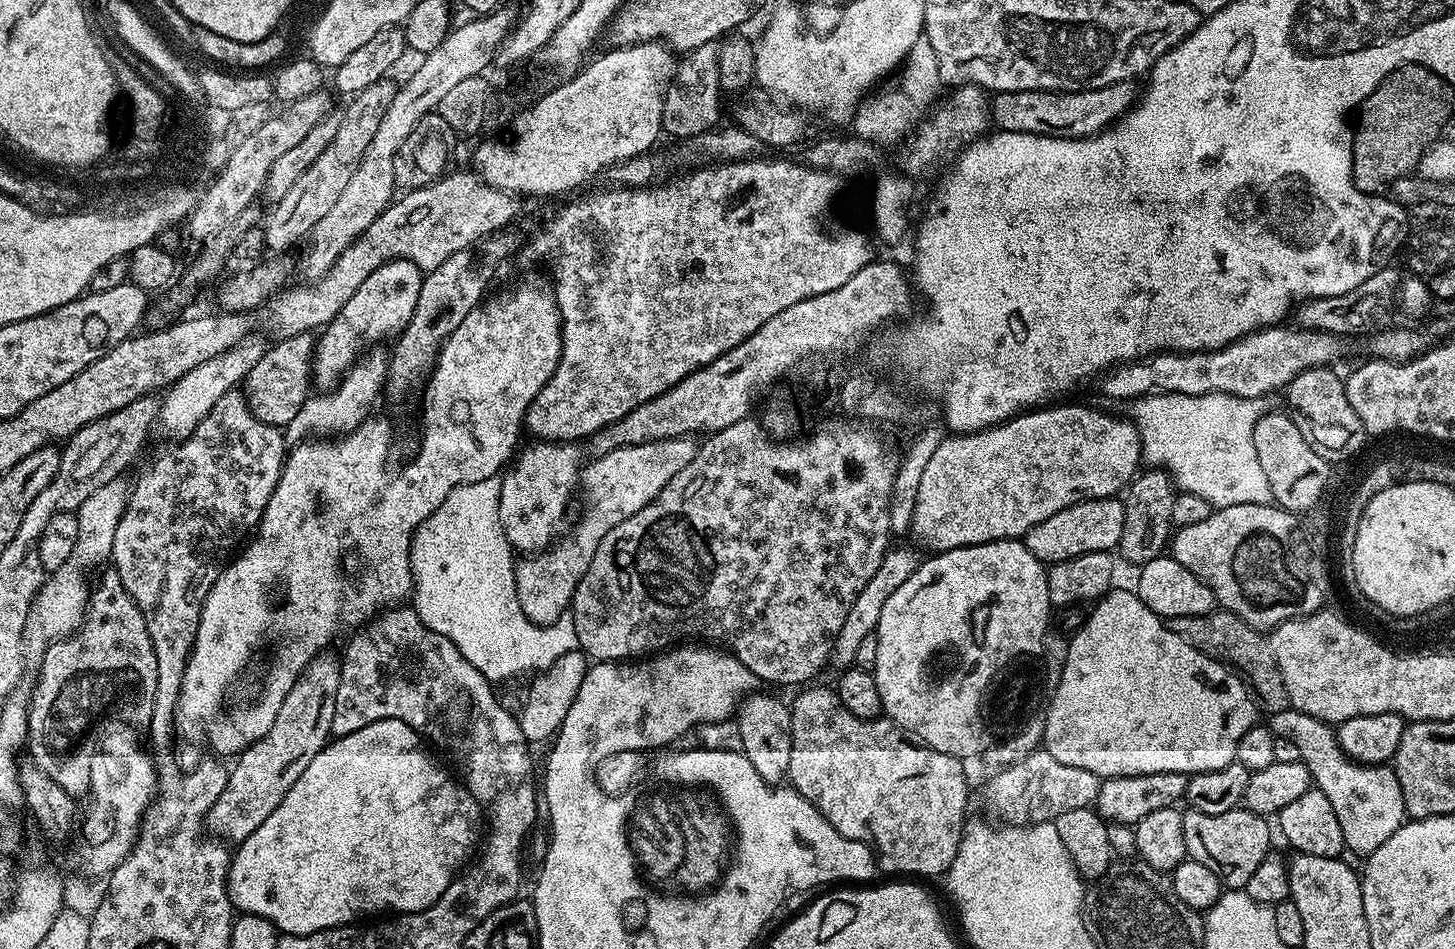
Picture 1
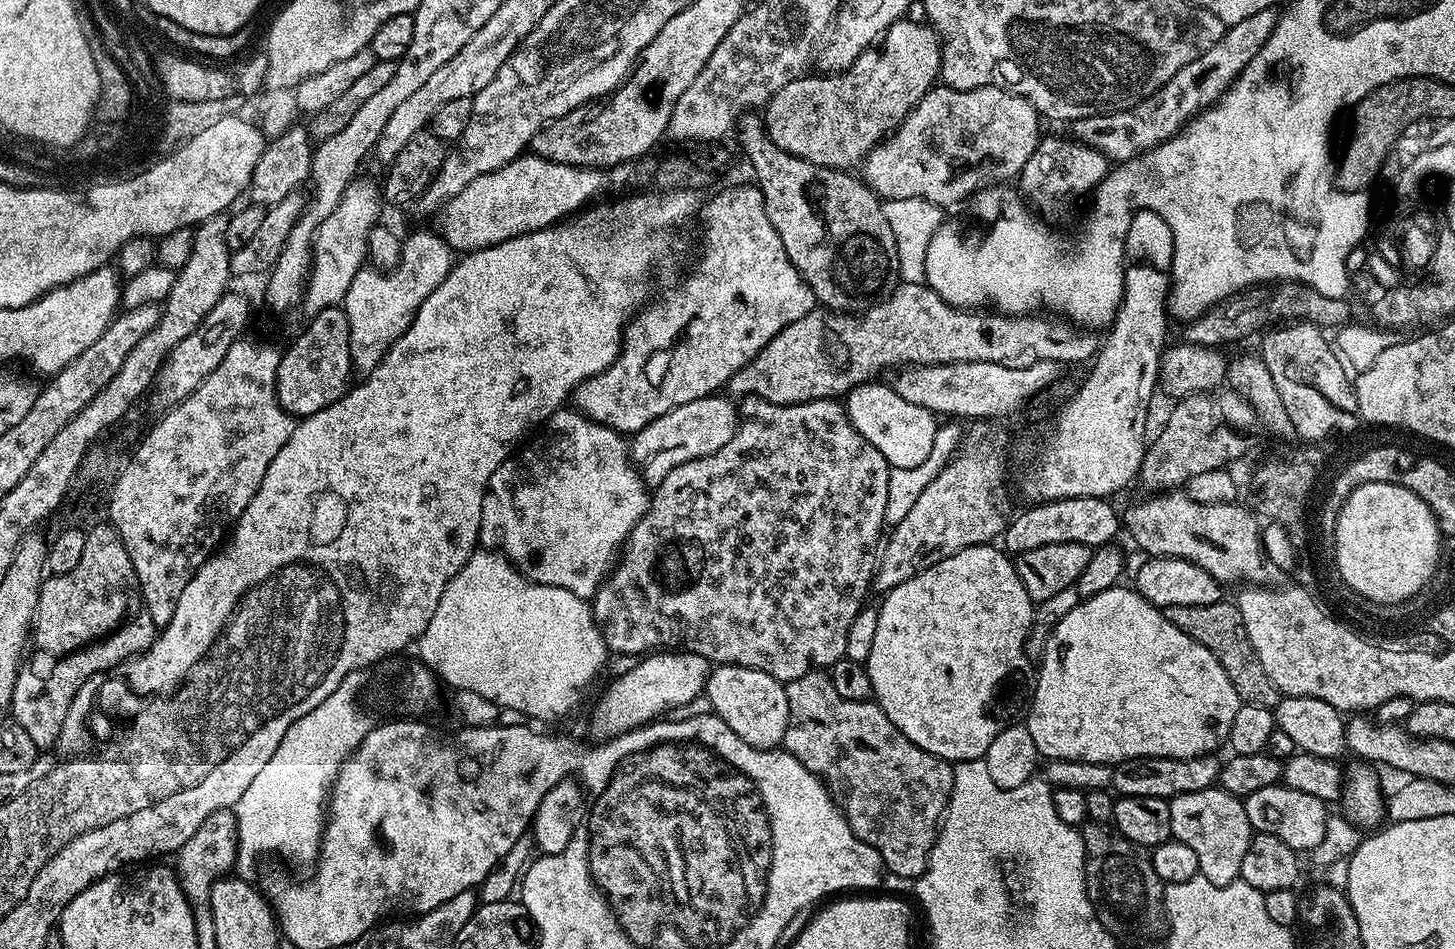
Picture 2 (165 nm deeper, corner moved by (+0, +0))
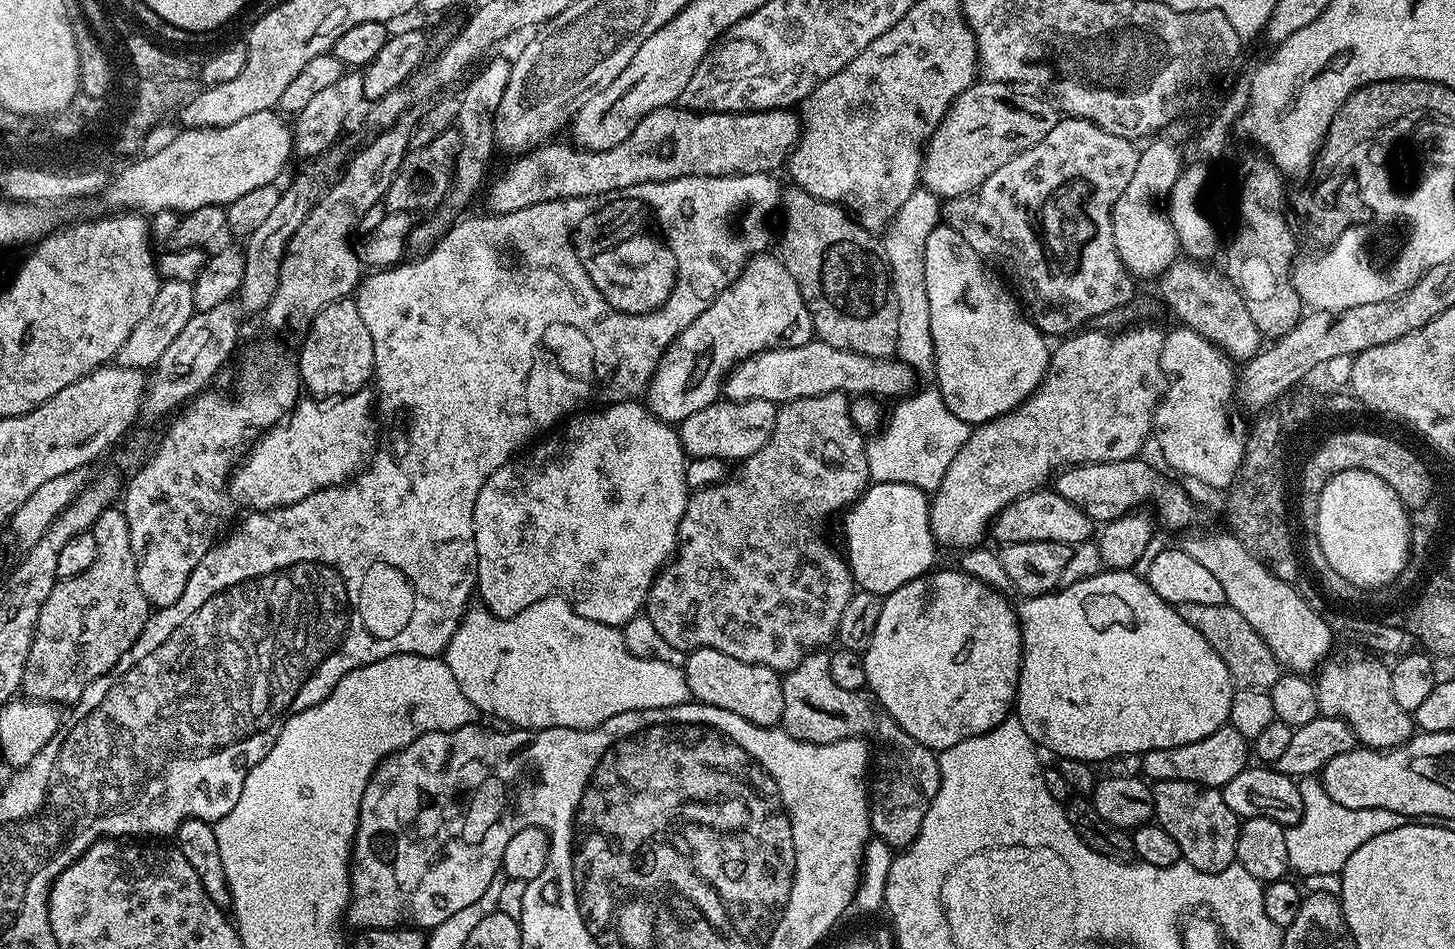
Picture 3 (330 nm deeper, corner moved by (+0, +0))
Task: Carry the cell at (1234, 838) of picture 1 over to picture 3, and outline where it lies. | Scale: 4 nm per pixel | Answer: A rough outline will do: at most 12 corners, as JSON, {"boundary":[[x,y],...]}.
{"boundary":[[1155,782],[1155,823],[1183,863],[1236,863],[1242,820],[1221,789]]}

